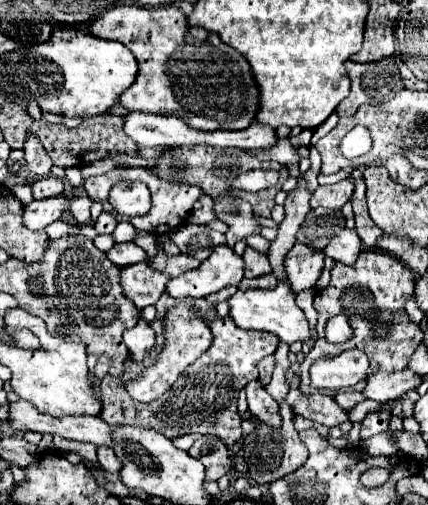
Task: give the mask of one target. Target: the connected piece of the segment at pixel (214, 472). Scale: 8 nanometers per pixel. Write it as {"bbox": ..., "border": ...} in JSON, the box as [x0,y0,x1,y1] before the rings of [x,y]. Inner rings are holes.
{"bbox":[188,435,232,481],"border":[[[200,435],[188,451],[194,459],[206,467],[206,481],[218,481],[232,467],[230,453],[220,439],[212,435]]]}

